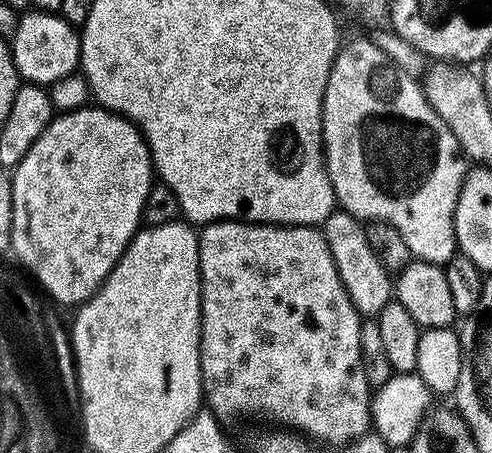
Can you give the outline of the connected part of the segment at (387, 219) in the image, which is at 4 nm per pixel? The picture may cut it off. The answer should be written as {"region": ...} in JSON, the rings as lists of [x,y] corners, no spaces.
{"region":[[[367,37],[343,44],[336,53],[324,94],[322,134],[324,161],[337,204],[361,221],[394,225],[417,260],[448,264],[458,251],[452,218],[466,174],[460,142],[426,101],[423,86],[399,71],[391,57]]]}

